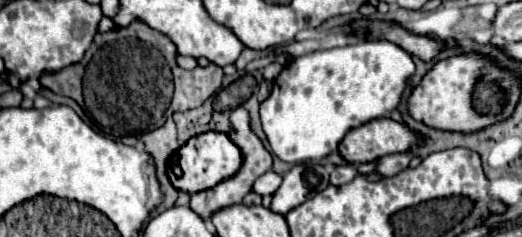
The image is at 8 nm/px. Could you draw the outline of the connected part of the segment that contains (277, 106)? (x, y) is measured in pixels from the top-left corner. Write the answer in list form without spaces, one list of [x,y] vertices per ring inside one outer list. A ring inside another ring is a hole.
[[[359,41],[345,47],[313,51],[289,61],[273,81],[271,95],[259,107],[261,127],[271,145],[271,151],[287,163],[325,159],[337,151],[347,131],[367,121],[387,117],[391,111],[395,111],[413,73],[415,63],[411,55],[391,41]]]

